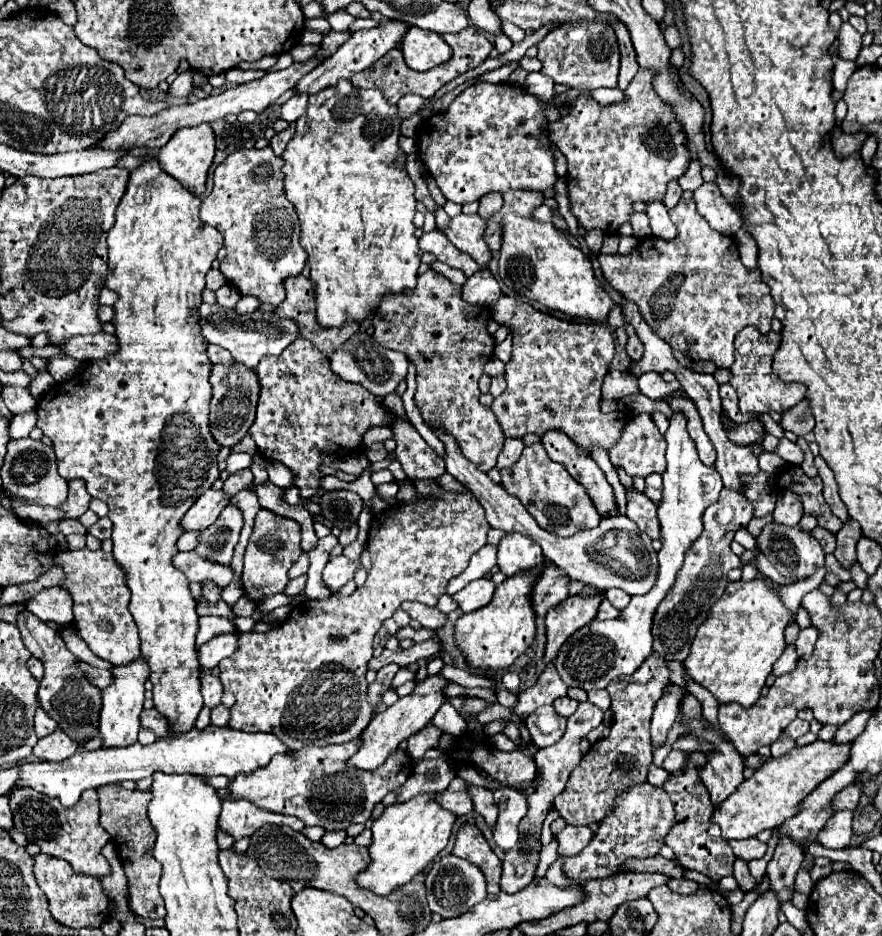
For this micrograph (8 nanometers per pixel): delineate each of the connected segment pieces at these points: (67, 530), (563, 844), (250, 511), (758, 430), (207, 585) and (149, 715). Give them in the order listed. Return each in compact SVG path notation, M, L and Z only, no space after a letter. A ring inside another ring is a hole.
M65 518L65 520L61 520L59 524L57 524L57 530L61 532L61 534L65 534L65 536L69 536L69 534L85 534L87 530L81 526L81 522L79 520L73 520L73 518Z
M565 826L557 834L559 842L559 854L565 856L577 856L593 838L593 830L587 826Z
M243 490L239 494L235 494L231 498L231 504L237 506L241 512L243 512L243 518L245 518L245 528L241 530L241 540L249 540L251 532L253 532L253 518L255 514L259 512L259 502L257 502L257 496L251 492L251 490Z
M751 420L751 422L745 422L745 424L739 424L733 432L727 434L735 444L739 446L747 446L751 442L757 442L761 436L765 436L765 428L761 422L757 420Z
M205 580L205 582L201 584L201 588L203 588L203 598L205 598L207 602L217 602L217 600L221 600L221 588L219 588L217 584L211 584L211 580Z
M155 708L141 712L141 728L155 732L159 738L167 736L167 720Z

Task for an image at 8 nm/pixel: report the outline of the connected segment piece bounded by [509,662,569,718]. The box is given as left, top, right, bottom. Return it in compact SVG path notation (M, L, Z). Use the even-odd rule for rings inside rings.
M547 664L545 672L537 678L537 682L533 686L529 686L527 690L517 694L517 702L513 708L509 708L517 718L521 716L529 716L533 710L537 710L539 706L547 706L551 704L555 698L565 696L569 690L567 684L563 684L561 676L557 674L555 664Z

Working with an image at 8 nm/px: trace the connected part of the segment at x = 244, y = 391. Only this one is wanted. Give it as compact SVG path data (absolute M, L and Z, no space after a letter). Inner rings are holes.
M235 364L231 370L223 366L213 366L209 382L213 388L213 404L217 404L217 408L211 408L209 412L211 436L219 446L233 448L247 434L249 426L255 420L255 406L259 398L259 384L257 384L255 370L245 368L243 364ZM219 402L227 402L231 408L219 408Z

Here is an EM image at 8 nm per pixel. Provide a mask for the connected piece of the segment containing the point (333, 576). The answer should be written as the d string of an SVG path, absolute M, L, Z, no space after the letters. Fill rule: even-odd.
M337 556L335 560L329 560L325 570L323 570L323 580L325 584L335 592L349 580L353 580L355 572L361 568L361 556L357 560L349 560L347 556Z

